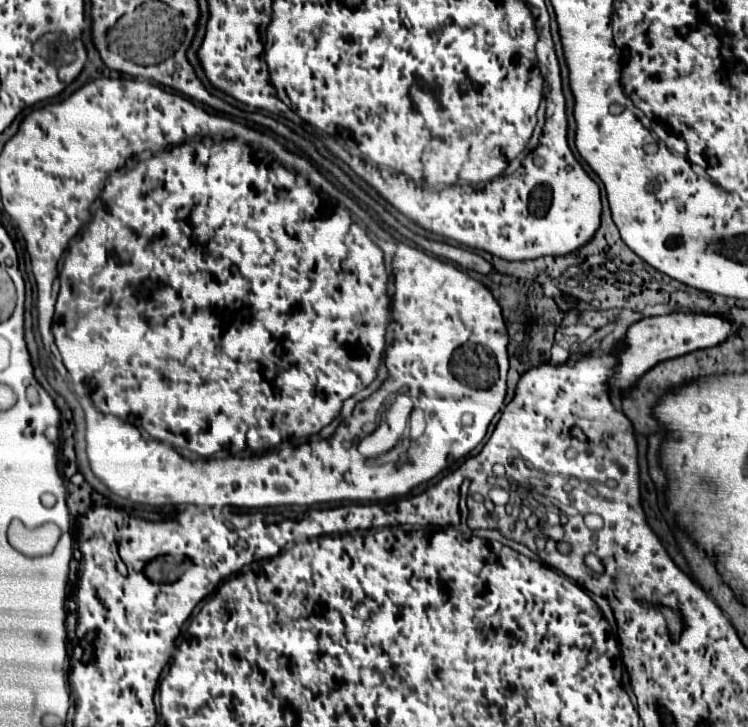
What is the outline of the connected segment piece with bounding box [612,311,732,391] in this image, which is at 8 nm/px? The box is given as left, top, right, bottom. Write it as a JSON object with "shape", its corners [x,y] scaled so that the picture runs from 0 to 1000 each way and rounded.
{"shape":[[[893,431],[893,433],[874,433],[858,436],[856,442],[845,444],[837,455],[837,477],[829,483],[829,502],[824,516],[818,519],[821,535],[842,532],[861,510],[874,505],[888,494],[898,494],[904,488],[917,488],[920,483],[933,483],[941,477],[955,477],[957,472],[968,472],[979,461],[979,444],[973,439],[963,439],[963,433],[952,431]]]}

